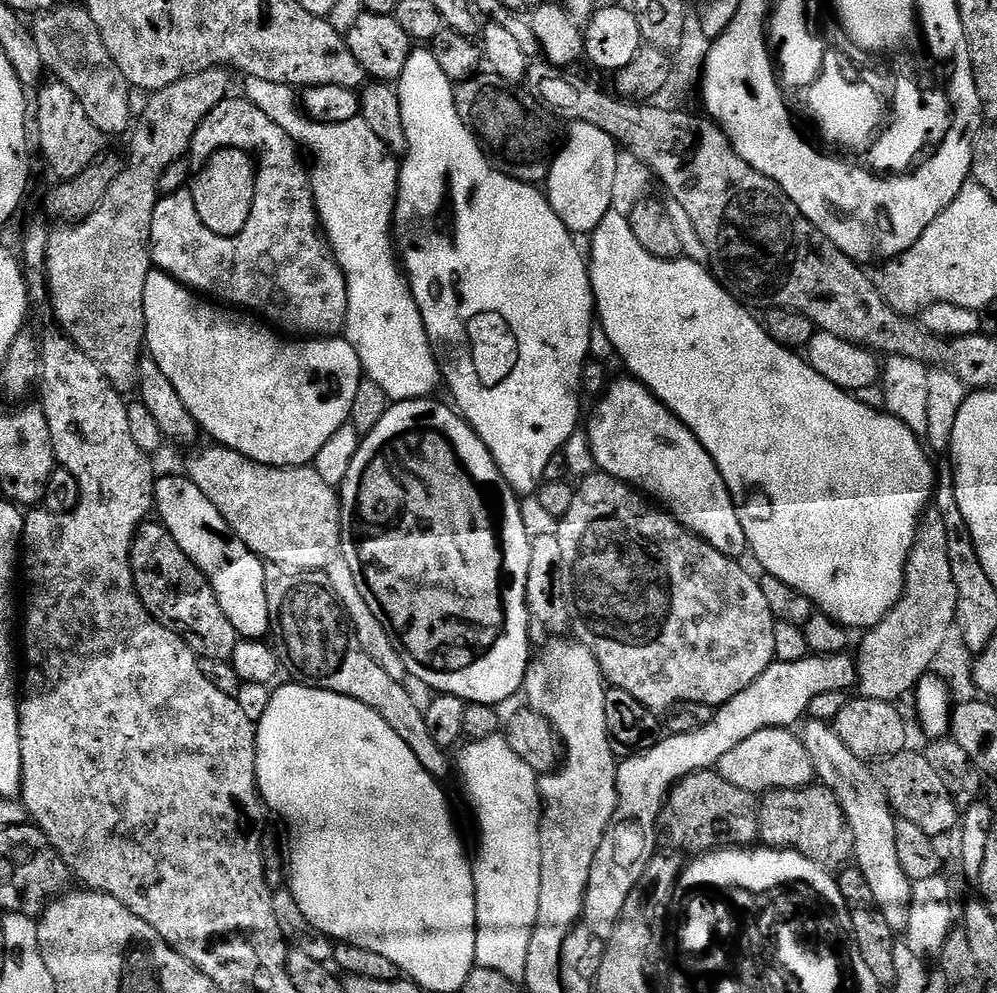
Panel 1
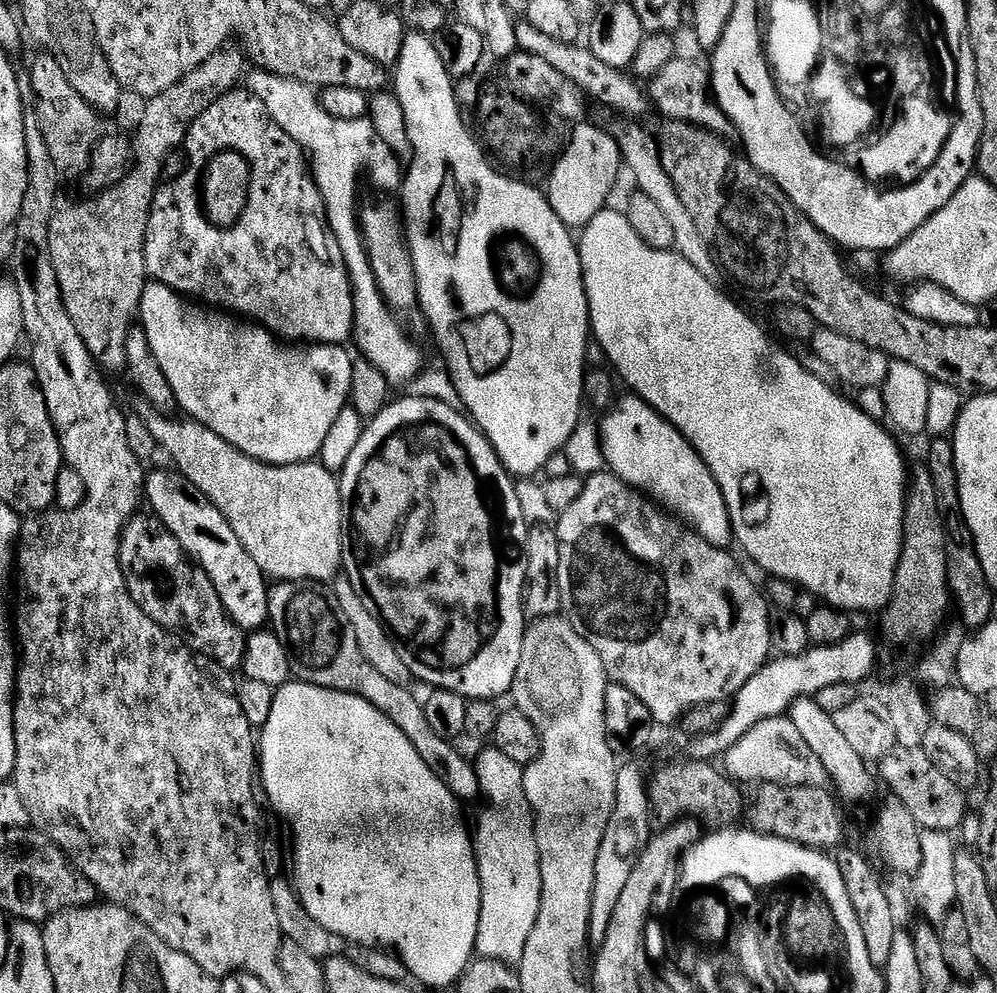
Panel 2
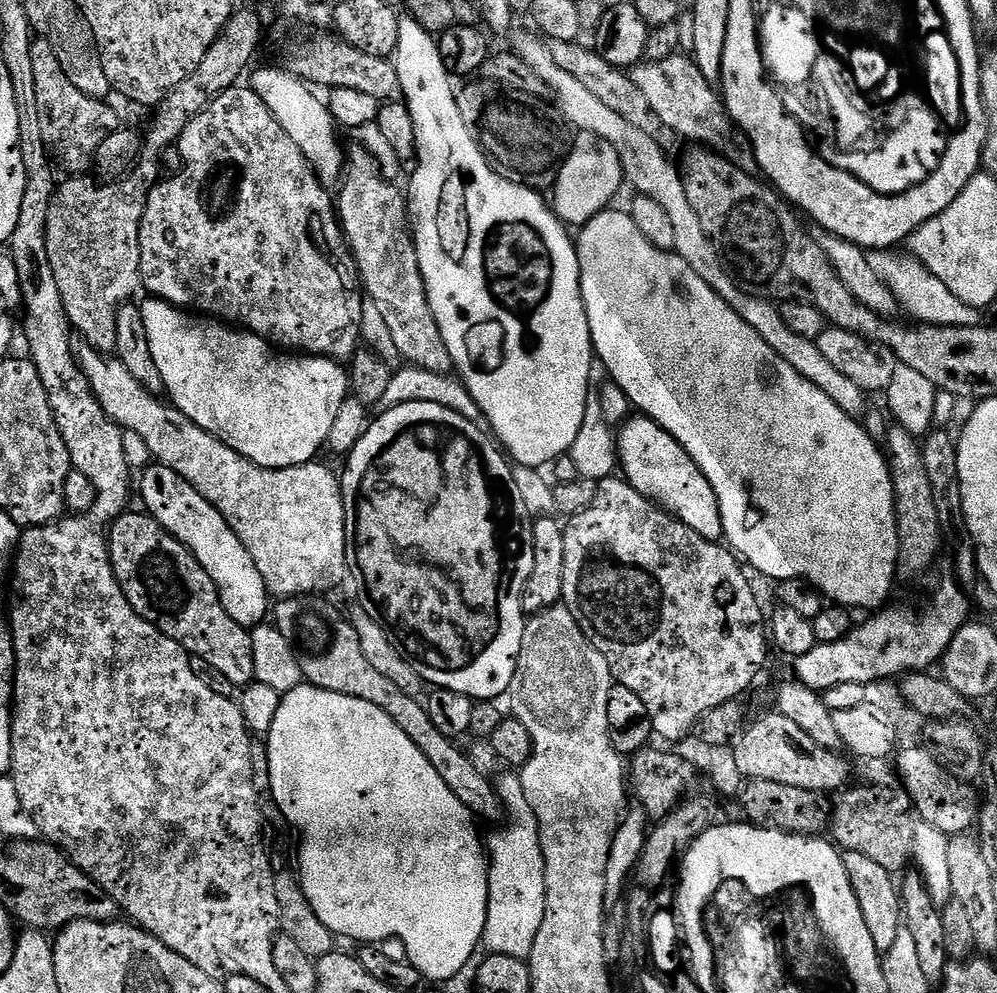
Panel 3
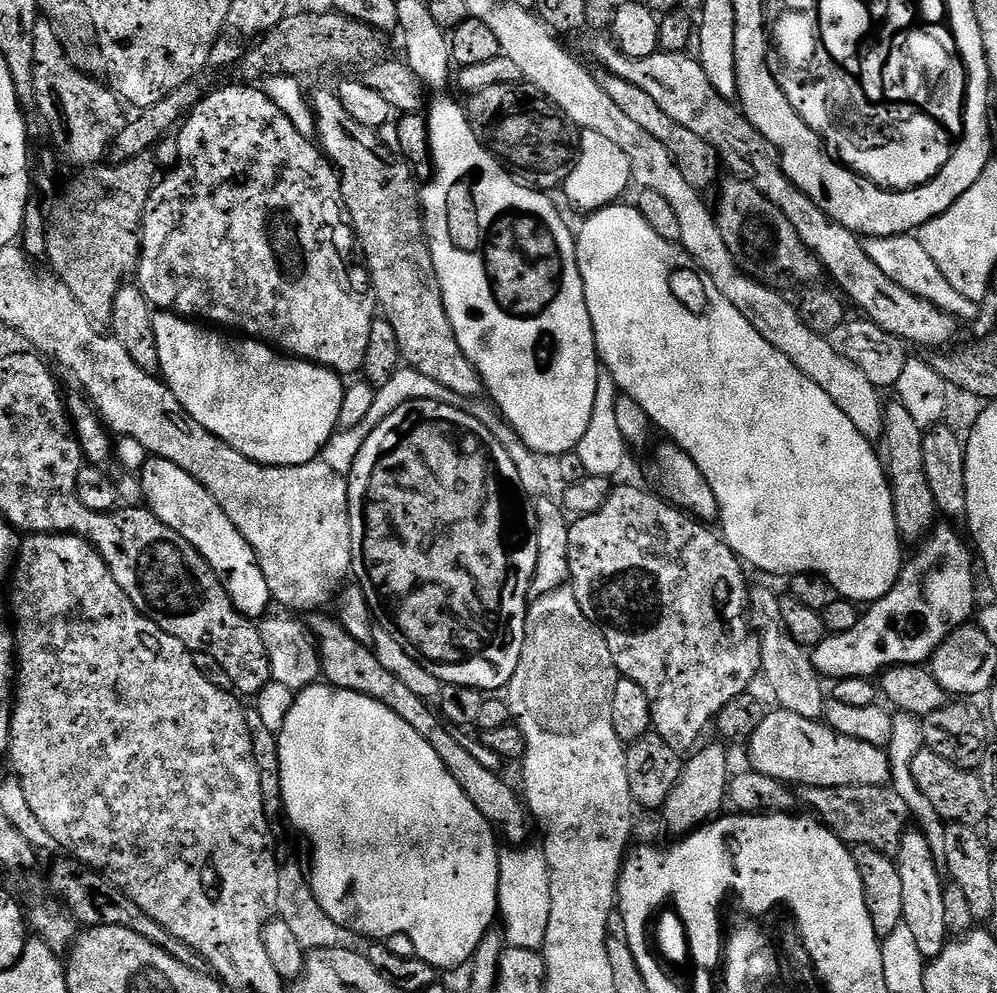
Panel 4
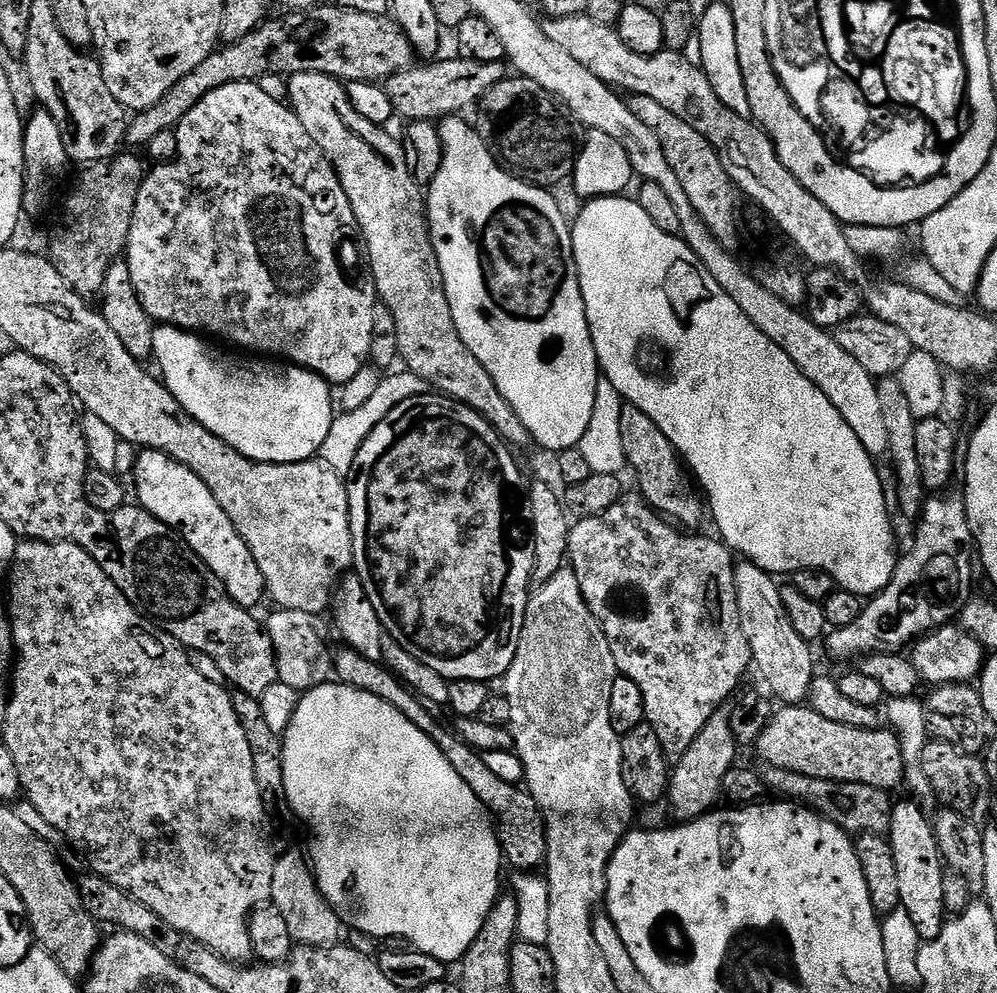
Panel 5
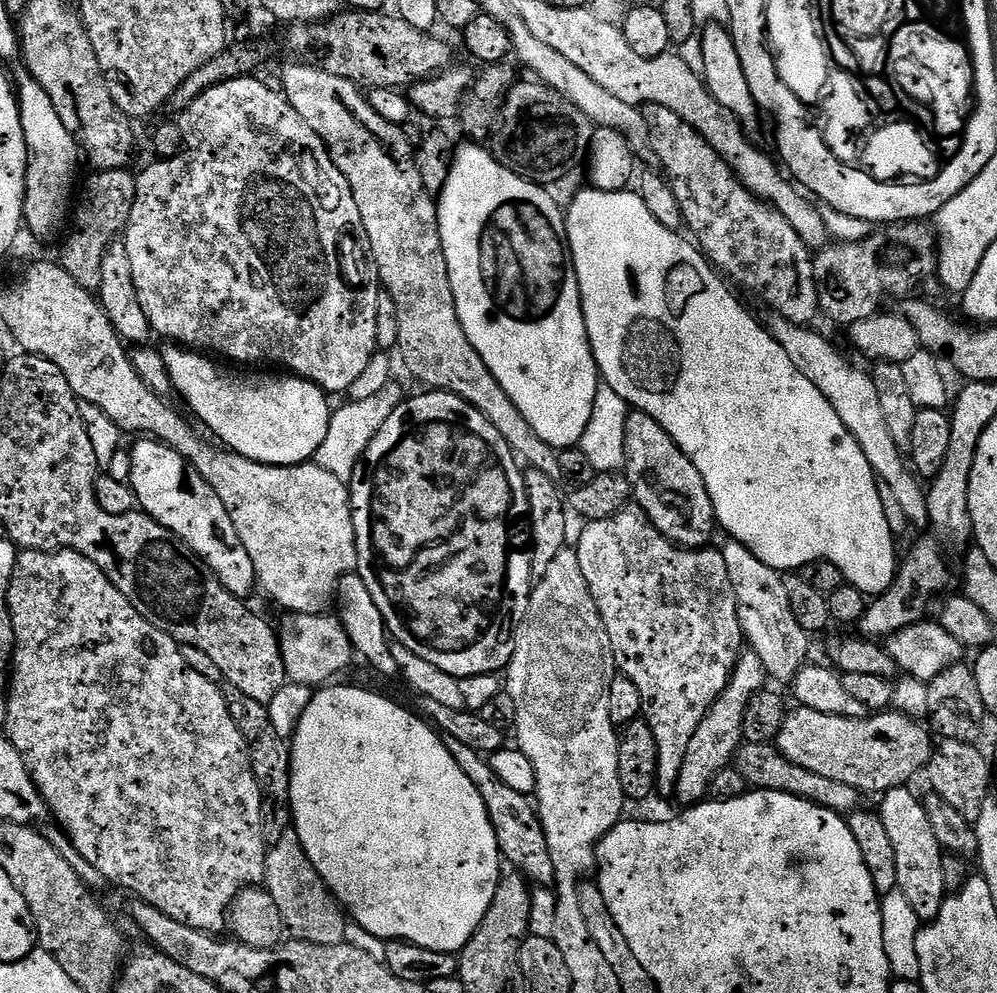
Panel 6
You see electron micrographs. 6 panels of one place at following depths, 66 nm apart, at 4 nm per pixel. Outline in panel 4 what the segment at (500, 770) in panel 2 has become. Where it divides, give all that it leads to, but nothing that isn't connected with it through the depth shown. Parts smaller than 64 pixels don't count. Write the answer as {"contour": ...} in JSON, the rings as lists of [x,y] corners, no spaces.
{"contour":[[[520,846],[500,857],[498,874],[498,916],[504,920],[502,935],[507,947],[543,949],[546,926],[550,922],[550,870],[543,847]]]}

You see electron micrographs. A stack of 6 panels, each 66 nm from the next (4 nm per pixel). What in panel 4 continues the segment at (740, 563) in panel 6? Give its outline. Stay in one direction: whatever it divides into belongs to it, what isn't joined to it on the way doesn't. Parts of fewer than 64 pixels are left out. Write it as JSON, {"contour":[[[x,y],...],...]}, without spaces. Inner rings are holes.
{"contour":[[[768,588],[751,589],[748,597],[750,620],[758,629],[760,638],[760,666],[763,679],[768,679],[772,692],[776,695],[776,704],[804,718],[823,721],[826,703],[826,688],[823,688],[822,677],[812,664],[809,649],[802,647],[786,630],[782,622],[780,596]],[[760,627],[760,628],[759,628]]]}

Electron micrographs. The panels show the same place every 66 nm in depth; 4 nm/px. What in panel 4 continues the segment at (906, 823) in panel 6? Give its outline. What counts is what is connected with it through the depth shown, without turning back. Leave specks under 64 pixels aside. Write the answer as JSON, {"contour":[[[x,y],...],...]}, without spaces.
{"contour":[[[905,831],[904,837],[900,839],[900,849],[894,853],[894,859],[898,866],[898,875],[902,878],[903,924],[912,931],[914,939],[918,942],[918,950],[922,950],[925,961],[929,961],[942,954],[944,945],[950,939],[946,926],[944,897],[946,880],[942,875],[941,865],[937,864],[934,858],[934,850],[930,850],[930,842],[926,842],[923,831],[912,831]]]}

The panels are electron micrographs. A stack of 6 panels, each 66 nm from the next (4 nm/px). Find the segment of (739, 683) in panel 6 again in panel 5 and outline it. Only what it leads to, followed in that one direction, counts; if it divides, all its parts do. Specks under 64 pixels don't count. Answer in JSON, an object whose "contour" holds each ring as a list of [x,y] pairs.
{"contour":[[[721,710],[708,719],[706,726],[698,730],[694,742],[690,742],[690,750],[675,761],[668,778],[666,801],[680,822],[695,820],[717,807],[716,799],[720,800],[723,790],[723,779],[726,772],[737,763],[738,745],[732,729],[732,722],[727,711]]]}

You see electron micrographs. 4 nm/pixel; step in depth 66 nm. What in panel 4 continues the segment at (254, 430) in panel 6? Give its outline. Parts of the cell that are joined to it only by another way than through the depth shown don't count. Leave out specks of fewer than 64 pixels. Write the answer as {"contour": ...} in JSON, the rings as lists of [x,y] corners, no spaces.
{"contour":[[[171,310],[155,313],[154,338],[158,338],[159,375],[176,395],[178,402],[182,402],[182,406],[203,428],[259,464],[289,468],[317,459],[340,424],[345,381],[340,381],[343,379],[323,364],[278,354],[273,345],[265,344],[263,340],[231,340],[223,334],[228,335],[178,316]]]}

